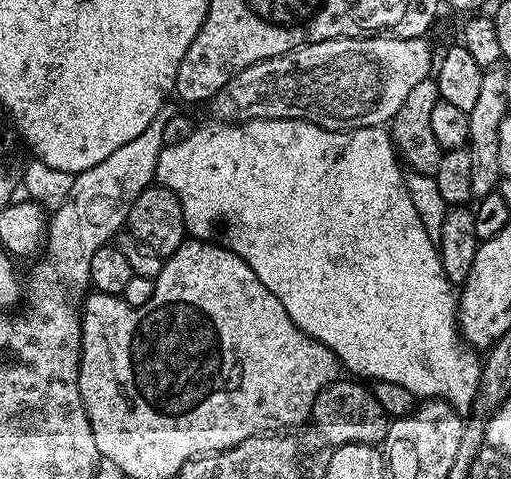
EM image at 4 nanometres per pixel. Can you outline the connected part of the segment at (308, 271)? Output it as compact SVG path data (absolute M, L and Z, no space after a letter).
M245 120L241 124L213 124L210 128L194 127L193 132L178 145L164 146L156 153L155 176L156 183L163 188L171 189L181 202L185 230L190 237L206 242L216 242L230 248L283 302L287 314L309 336L315 336L321 344L336 353L343 363L346 373L366 381L398 383L409 390L416 398L422 396L442 396L456 413L464 413L472 409L477 388L481 385L482 361L469 356L464 360L457 350L459 344L459 300L455 295L455 285L443 272L443 262L438 241L425 232L423 221L411 203L408 191L405 189L405 176L397 165L398 155L393 146L393 137L384 127L355 128L349 131L333 131L323 129L318 124L308 124L305 120Z

